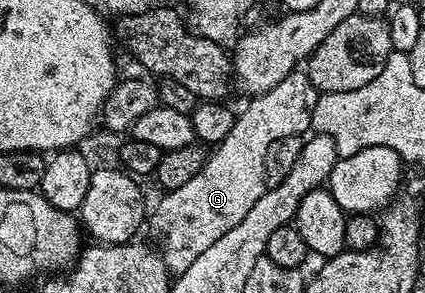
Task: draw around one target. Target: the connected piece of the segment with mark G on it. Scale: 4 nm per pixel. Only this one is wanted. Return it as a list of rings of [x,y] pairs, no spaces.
[[[303,71],[289,73],[271,91],[260,93],[243,111],[234,118],[231,132],[221,145],[206,158],[205,165],[192,176],[182,187],[168,190],[149,215],[149,223],[159,233],[163,241],[161,248],[162,261],[166,269],[177,276],[195,263],[227,231],[241,223],[251,208],[265,194],[265,156],[271,143],[278,139],[302,136],[311,128],[311,117],[314,115],[315,103],[318,99],[317,89],[309,81],[308,74]]]

